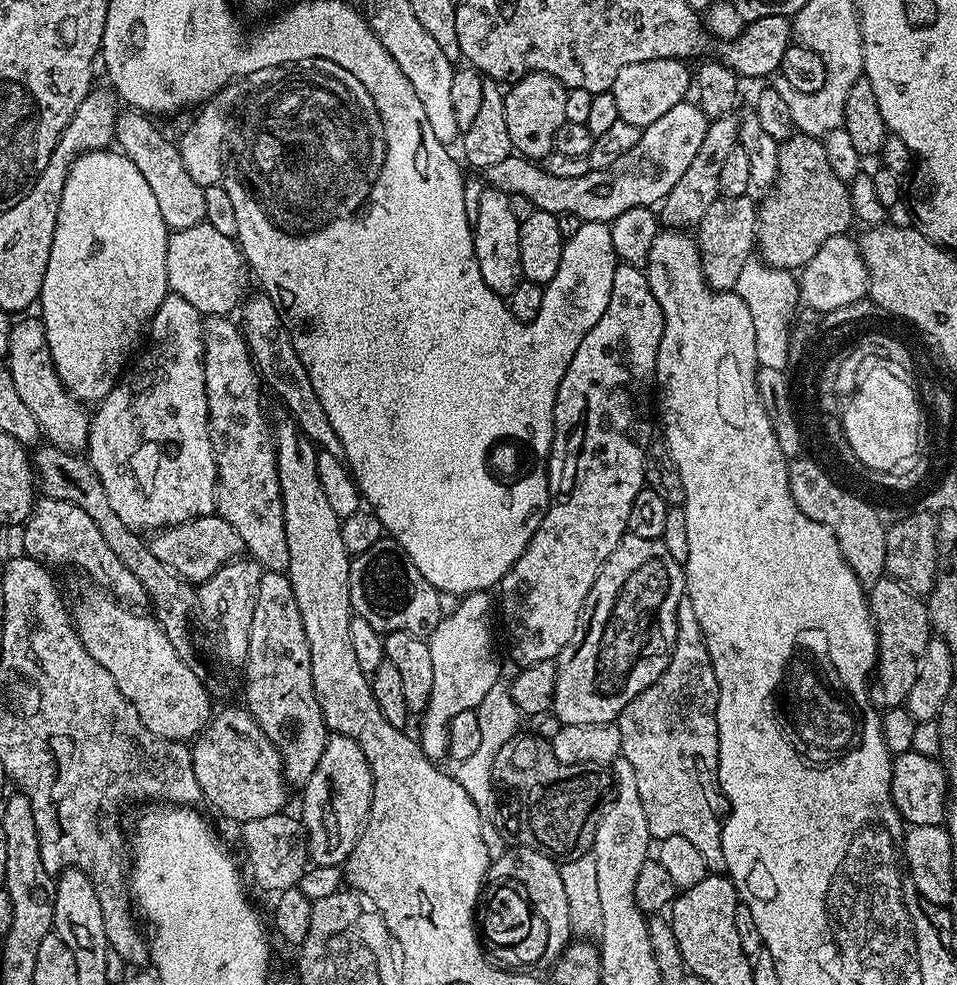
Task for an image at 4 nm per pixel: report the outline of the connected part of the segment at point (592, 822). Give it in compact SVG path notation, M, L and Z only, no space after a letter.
M518 734L494 758L492 786L504 795L508 832L517 845L536 848L557 861L573 860L591 853L598 822L614 792L614 777L607 767L575 764L566 766L554 758L548 740Z

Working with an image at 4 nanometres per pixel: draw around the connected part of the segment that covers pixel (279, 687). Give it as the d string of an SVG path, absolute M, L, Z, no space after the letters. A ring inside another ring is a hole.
M261 571L258 582L258 598L254 602L254 618L250 622L248 659L242 665L242 692L247 710L258 726L270 738L280 752L284 763L284 778L289 785L302 786L314 774L330 735L314 694L314 678L310 674L310 642L306 642L306 626L302 626L302 614L298 614L298 598L294 598L292 584L283 572Z

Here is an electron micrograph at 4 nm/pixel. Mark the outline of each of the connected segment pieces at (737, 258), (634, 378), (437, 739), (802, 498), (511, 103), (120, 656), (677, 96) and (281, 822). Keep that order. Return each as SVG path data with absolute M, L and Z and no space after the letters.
M720 195L706 210L706 218L694 229L696 248L700 251L700 265L704 281L718 292L735 289L738 274L748 259L754 256L756 248L756 222L758 204L751 195L730 198Z
M617 263L614 270L614 286L610 286L610 302L606 306L606 314L602 314L602 318L598 318L598 326L594 326L594 330L590 330L590 334L586 334L586 338L582 338L582 346L578 346L578 350L560 383L560 393L556 399L557 405L561 409L584 408L584 417L577 424L568 424L565 428L563 425L563 435L564 432L568 435L568 445L564 448L564 456L568 460L564 460L560 464L560 481L556 484L557 496L553 495L551 497L546 514L542 518L534 538L530 538L530 542L526 546L526 550L522 550L518 562L514 562L514 566L500 579L498 585L498 593L500 592L498 608L499 611L500 608L504 611L504 624L508 627L509 632L508 648L512 651L512 660L516 663L516 666L527 666L538 662L546 662L547 660L555 661L559 657L561 650L572 641L576 629L580 626L580 614L584 610L584 603L602 570L602 566L606 562L606 558L610 558L610 554L614 554L618 542L622 542L622 538L628 532L630 506L634 506L634 498L638 498L638 494L646 487L644 463L646 462L648 445L653 443L654 440L654 436L652 436L654 381L656 378L658 346L662 342L663 329L662 306L658 306L658 298L654 298L654 294L650 290L650 282L645 269L634 264Z
M469 592L452 613L441 618L431 636L427 637L430 658L434 661L434 690L430 690L430 702L422 713L424 721L420 724L418 743L426 758L434 762L443 761L448 756L450 722L454 722L462 710L475 710L501 679L496 652L492 649L494 600L490 597L488 592Z
M796 458L789 463L788 477L790 494L794 494L798 510L802 510L806 518L814 518L814 522L822 522L822 526L832 531L838 542L838 550L842 550L842 558L846 558L850 570L854 570L861 584L871 586L878 583L877 573L880 572L880 564L883 563L884 538L881 536L876 516L859 500L845 495L828 483L824 475L821 475L816 467L812 467L812 463L805 458Z
M541 72L528 73L505 91L506 130L513 149L519 155L540 162L554 151L554 134L558 134L558 126L566 120L567 97L568 89L558 82L558 78Z
M104 590L95 591L82 593L80 604L71 605L70 608L78 638L82 646L86 646L86 654L90 654L90 658L94 658L94 662L98 662L98 666L102 666L102 670L106 670L106 674L114 678L114 686L118 686L126 702L134 706L142 726L146 726L150 734L181 742L195 740L214 715L213 701L198 672L196 676L195 667L178 656L166 634L151 615L143 616L140 612L131 612L116 601L119 599L115 595Z
M647 60L646 62L630 62L630 66L622 66L618 70L618 78L614 78L614 86L610 91L614 94L614 103L618 106L618 114L622 120L630 122L641 130L649 128L662 114L667 114L673 106L685 103L684 96L694 84L694 76L689 65L682 60Z
M284 812L270 814L266 818L254 818L243 821L244 828L244 852L248 855L248 864L252 867L252 876L256 884L264 892L279 894L299 885L302 874L310 866L308 858L308 835L304 832L303 823Z

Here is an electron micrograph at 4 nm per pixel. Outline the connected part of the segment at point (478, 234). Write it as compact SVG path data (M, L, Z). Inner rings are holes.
M485 187L478 202L478 214L472 224L472 241L476 251L478 270L482 270L482 282L490 286L500 296L512 295L513 290L525 279L522 274L522 254L520 253L520 222L510 210L510 196L507 192Z

